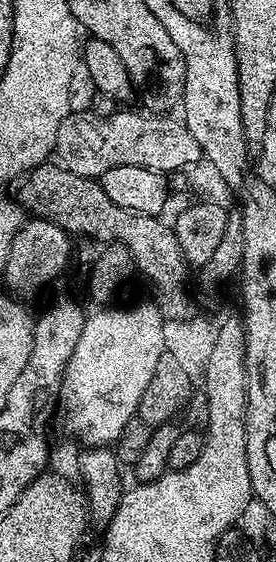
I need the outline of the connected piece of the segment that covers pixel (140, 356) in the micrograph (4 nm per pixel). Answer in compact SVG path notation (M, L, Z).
M146 302L134 308L117 308L118 306L101 306L90 311L85 318L83 334L73 351L73 357L67 362L67 370L61 377L60 407L65 408L65 428L85 446L116 445L123 426L137 415L137 407L144 390L150 385L155 366L166 351L163 338L163 317L156 304Z

